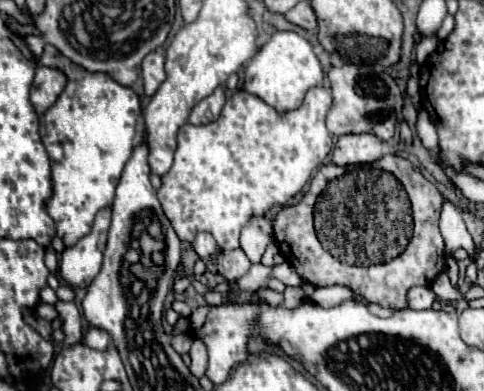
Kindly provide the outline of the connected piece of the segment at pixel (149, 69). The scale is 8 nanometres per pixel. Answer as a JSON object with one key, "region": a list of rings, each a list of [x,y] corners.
{"region":[[[152,51],[144,57],[142,77],[144,77],[144,93],[148,97],[152,97],[156,93],[156,89],[162,85],[162,81],[166,79],[164,61],[166,61],[164,51]]]}

